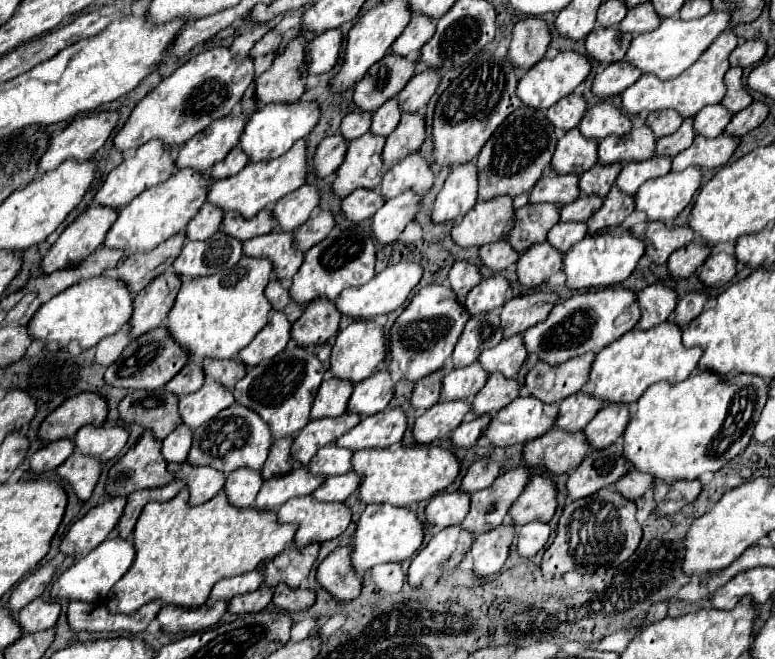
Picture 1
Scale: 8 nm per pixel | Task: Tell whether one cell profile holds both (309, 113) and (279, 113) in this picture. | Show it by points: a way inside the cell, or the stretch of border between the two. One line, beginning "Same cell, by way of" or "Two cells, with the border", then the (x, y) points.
Same cell, by way of (293, 114)

